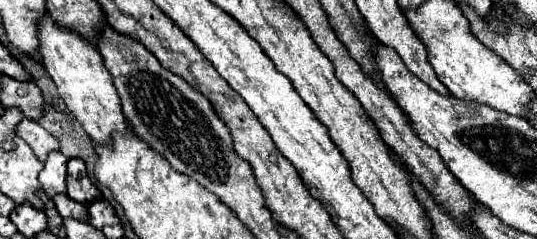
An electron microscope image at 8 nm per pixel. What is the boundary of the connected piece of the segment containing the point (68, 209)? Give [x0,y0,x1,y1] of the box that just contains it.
[54,193,90,221]

